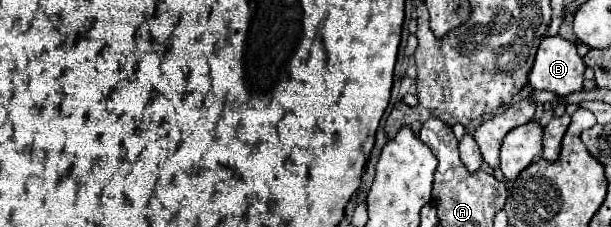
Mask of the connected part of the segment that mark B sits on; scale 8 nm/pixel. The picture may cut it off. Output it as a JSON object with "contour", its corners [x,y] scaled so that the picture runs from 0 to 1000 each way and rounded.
{"contour":[[[918,154],[889,163],[863,366],[882,401],[902,401],[912,427],[928,427],[954,383],[957,278],[944,233],[941,189]]]}

